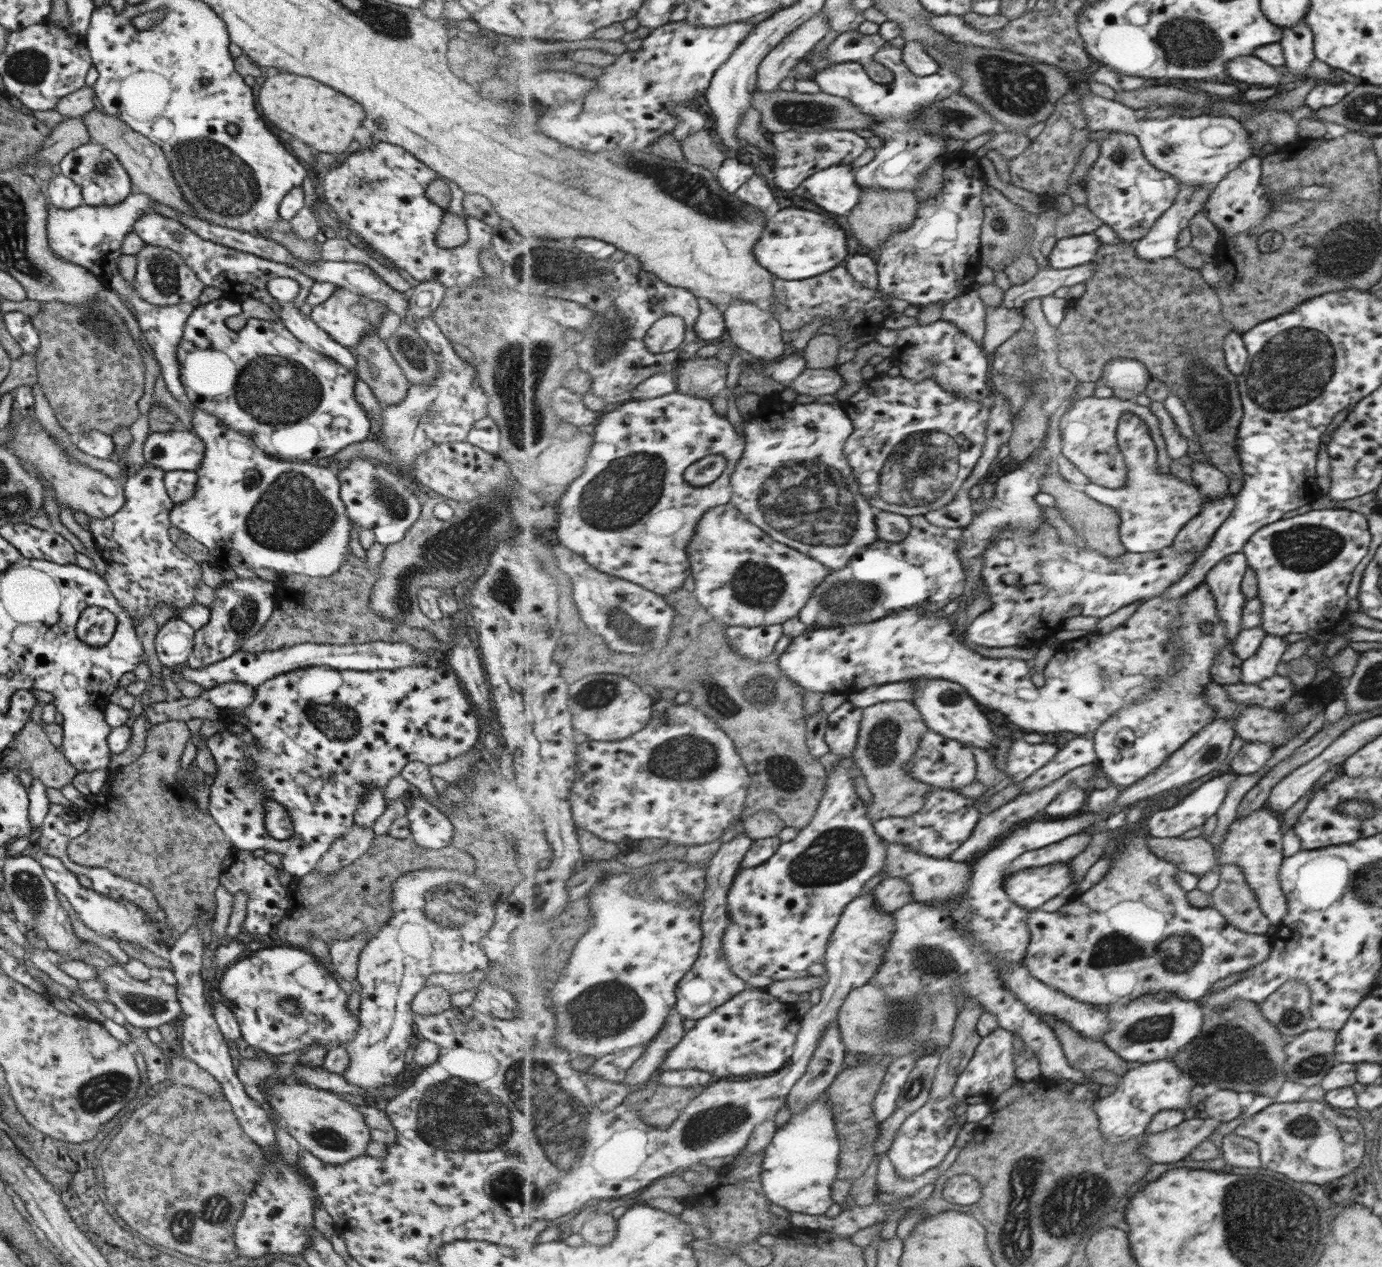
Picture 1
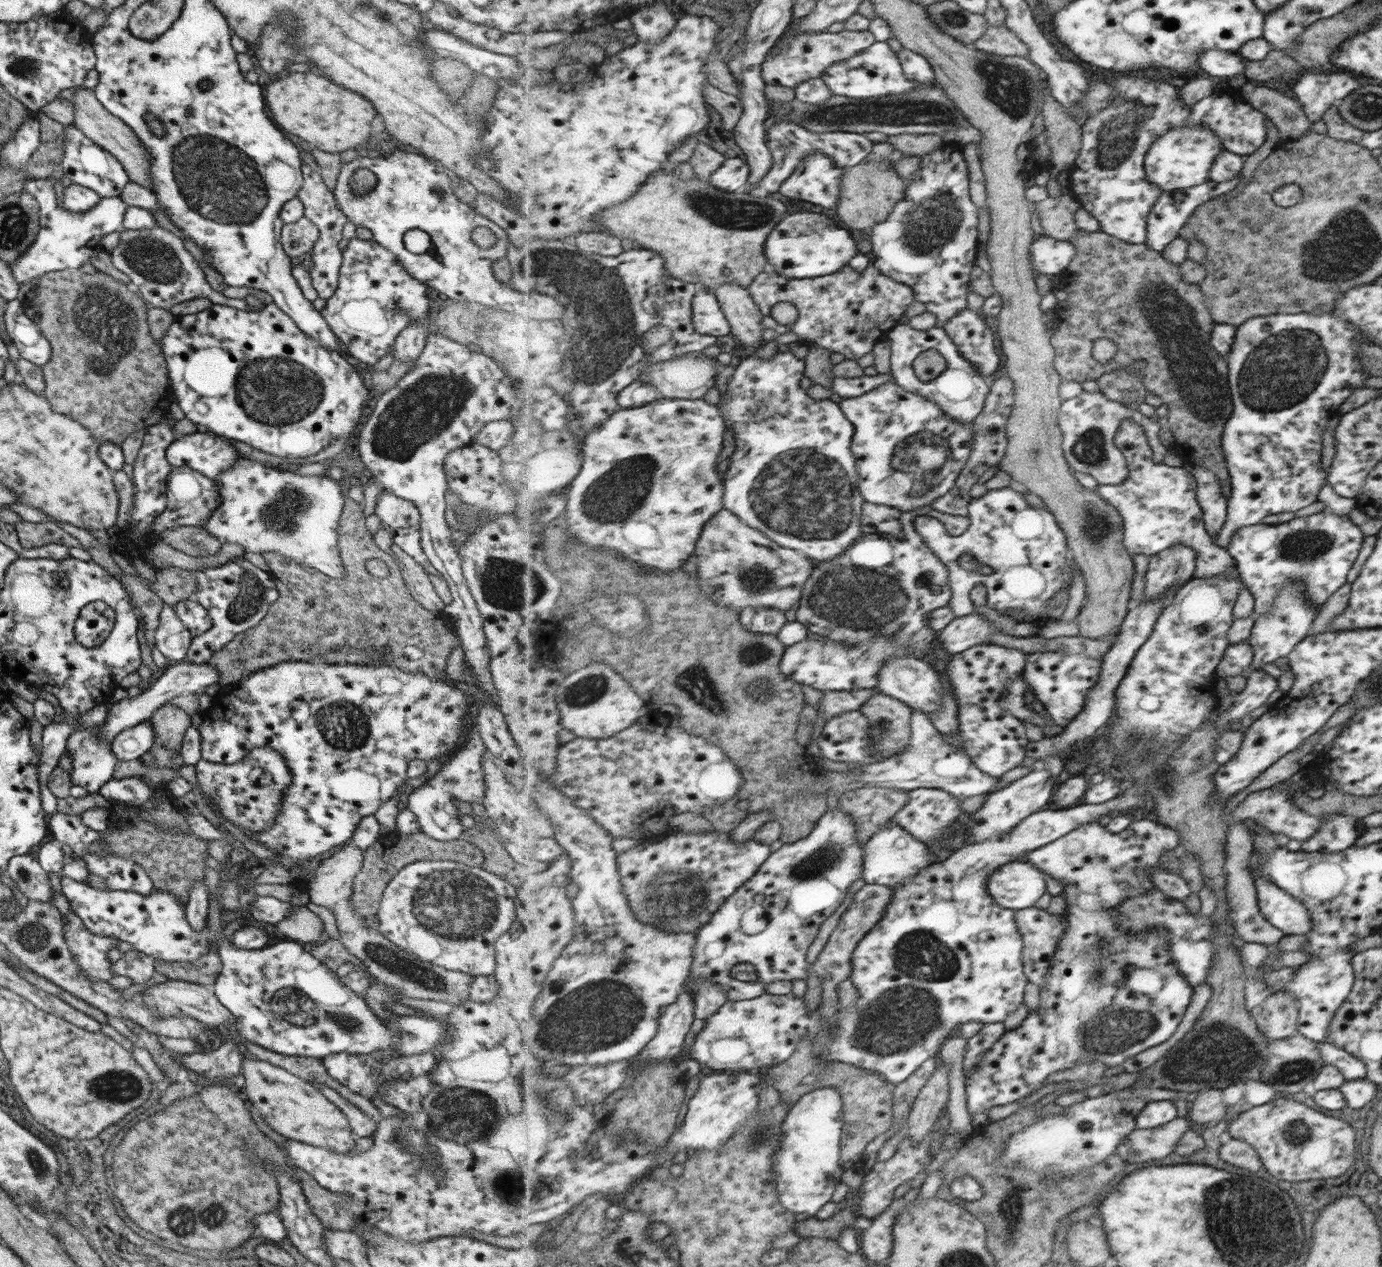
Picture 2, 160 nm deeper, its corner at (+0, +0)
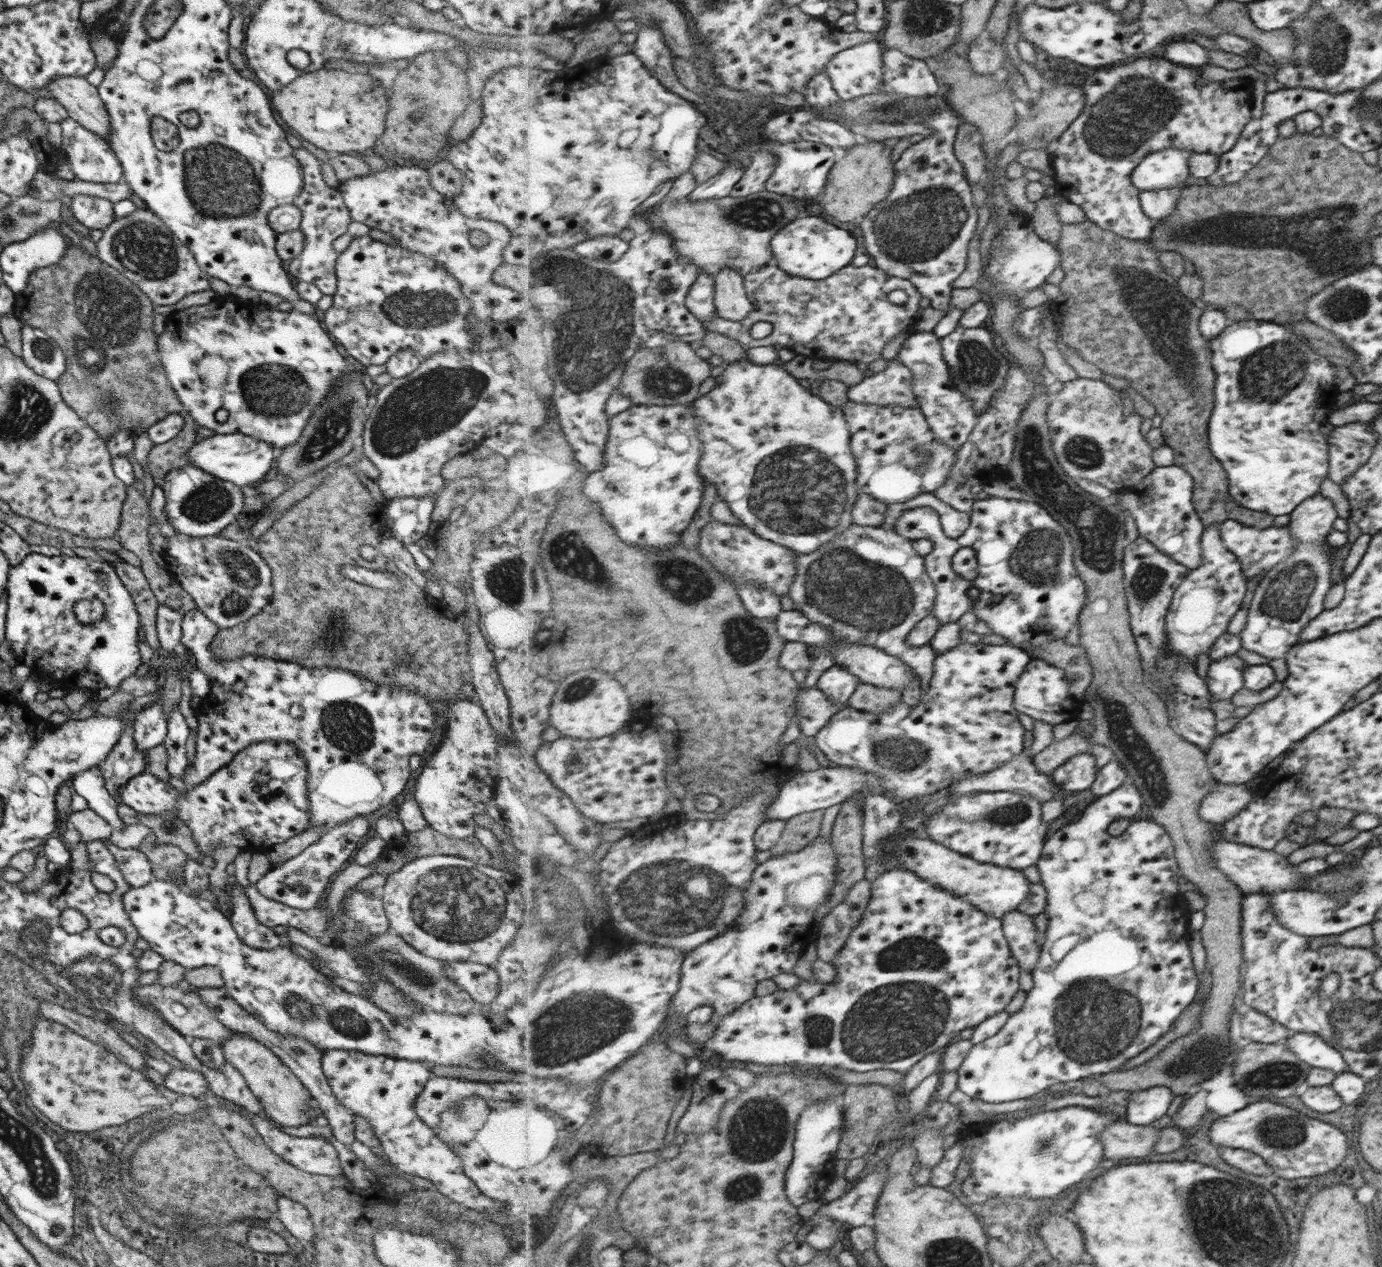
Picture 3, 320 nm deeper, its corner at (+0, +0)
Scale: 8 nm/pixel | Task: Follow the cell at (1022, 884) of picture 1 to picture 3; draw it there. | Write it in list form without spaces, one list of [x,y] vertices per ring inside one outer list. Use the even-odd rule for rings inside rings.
[[[919,838],[897,840],[893,844],[890,858],[899,863],[897,869],[917,873],[921,879],[938,884],[941,889],[955,893],[963,901],[975,905],[985,914],[990,914],[995,918],[1003,918],[1006,914],[1017,910],[1018,906],[1027,901],[1031,894],[1031,883],[1025,878],[1021,869],[977,862],[974,858],[959,854],[933,840],[919,840]]]

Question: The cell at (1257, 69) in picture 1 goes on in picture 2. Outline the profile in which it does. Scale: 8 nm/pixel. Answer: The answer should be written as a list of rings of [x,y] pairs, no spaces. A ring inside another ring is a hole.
[[[1221,50],[1199,52],[1199,73],[1226,80],[1236,74],[1243,74],[1243,57]]]

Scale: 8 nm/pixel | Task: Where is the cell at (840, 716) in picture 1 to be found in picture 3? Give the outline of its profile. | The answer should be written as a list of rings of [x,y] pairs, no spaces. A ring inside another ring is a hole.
[[[961,643],[950,651],[938,653],[935,659],[935,676],[930,687],[922,692],[919,704],[914,707],[901,701],[879,716],[871,711],[845,707],[834,714],[816,734],[815,743],[836,766],[858,767],[882,778],[887,795],[908,802],[926,794],[949,789],[958,778],[970,774],[983,774],[1006,765],[1021,754],[1025,728],[1019,722],[1019,711],[1014,705],[1016,685],[1033,660],[1025,649],[1009,645]]]

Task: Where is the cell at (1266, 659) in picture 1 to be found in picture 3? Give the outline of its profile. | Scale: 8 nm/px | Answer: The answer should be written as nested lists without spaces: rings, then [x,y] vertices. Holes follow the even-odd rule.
[[[1314,494],[1313,497],[1306,498],[1289,514],[1289,522],[1287,522],[1287,529],[1291,531],[1291,537],[1294,538],[1294,551],[1291,551],[1291,556],[1287,557],[1285,561],[1272,566],[1266,570],[1262,579],[1259,580],[1255,587],[1252,599],[1246,610],[1246,621],[1244,627],[1239,634],[1240,646],[1249,652],[1256,652],[1259,656],[1264,656],[1268,659],[1284,658],[1289,652],[1290,646],[1296,644],[1298,634],[1305,628],[1311,620],[1318,616],[1323,610],[1321,602],[1325,598],[1325,592],[1331,588],[1329,584],[1329,548],[1325,546],[1325,536],[1331,530],[1331,524],[1335,520],[1335,510],[1333,504],[1326,497],[1320,494]]]

